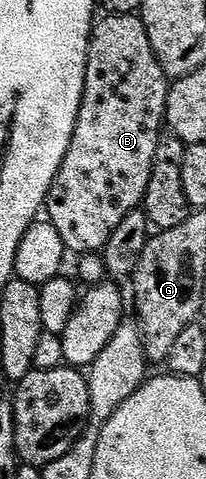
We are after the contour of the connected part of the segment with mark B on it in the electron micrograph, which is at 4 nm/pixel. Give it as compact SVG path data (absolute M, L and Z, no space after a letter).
M114 16L110 18L111 22L99 21L94 27L94 32L90 36L90 51L88 52L88 68L86 69L86 79L84 80L84 96L82 97L82 103L80 104L80 112L78 113L78 119L76 120L76 128L72 132L72 144L68 144L68 156L64 156L64 164L60 164L60 172L56 176L56 180L52 184L50 189L50 195L46 197L46 205L44 207L44 214L48 221L51 222L60 234L60 239L63 241L65 249L72 252L75 250L75 255L81 256L84 254L93 254L101 251L105 247L106 242L112 236L112 232L116 232L116 228L120 228L120 224L126 219L127 216L133 211L139 209L142 205L142 198L146 195L146 189L148 188L148 176L152 176L152 164L154 163L154 157L156 156L156 148L158 147L158 140L164 130L164 119L166 117L166 92L168 89L168 79L166 71L161 62L158 61L158 57L154 55L154 49L152 44L148 40L148 32L142 27L133 17L130 16Z

